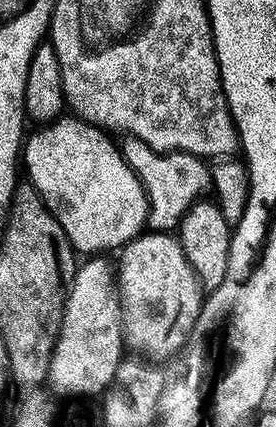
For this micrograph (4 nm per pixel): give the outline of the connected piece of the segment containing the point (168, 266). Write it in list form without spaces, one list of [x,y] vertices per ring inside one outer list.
[[[144,231],[118,250],[117,257],[119,310],[123,316],[123,336],[126,344],[130,348],[132,345],[136,354],[147,359],[163,359],[159,357],[182,354],[191,340],[191,332],[203,310],[205,286],[193,271],[189,259],[185,259],[185,251],[178,236],[171,231]]]

